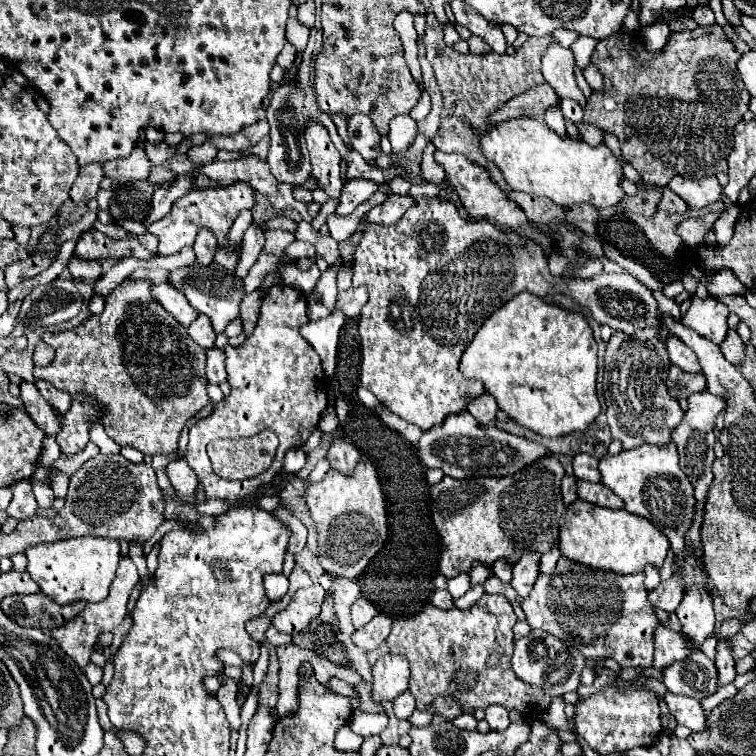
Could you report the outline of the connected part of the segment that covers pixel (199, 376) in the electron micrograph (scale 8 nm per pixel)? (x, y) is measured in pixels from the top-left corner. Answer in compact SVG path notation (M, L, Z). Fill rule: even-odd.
M124 281L106 297L106 307L98 317L92 315L90 321L82 321L70 331L46 333L42 339L54 347L56 357L46 367L34 367L34 379L44 379L68 393L82 389L82 393L94 393L98 401L106 401L104 429L120 447L130 445L144 455L172 455L178 451L178 437L186 421L208 403L206 351L194 345L186 329L162 311L162 305L150 297L150 289L148 281Z

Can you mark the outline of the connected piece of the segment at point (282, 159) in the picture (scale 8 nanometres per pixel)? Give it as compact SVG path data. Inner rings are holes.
M280 85L270 101L270 107L266 111L266 119L270 123L270 151L268 151L268 165L274 177L278 177L280 183L296 185L306 183L310 175L310 157L306 153L306 141L302 141L302 129L306 127L306 121L302 117L302 91L296 85Z

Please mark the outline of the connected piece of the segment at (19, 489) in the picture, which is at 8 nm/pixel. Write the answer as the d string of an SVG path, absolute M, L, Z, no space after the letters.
M22 479L18 483L12 483L10 489L12 489L12 501L10 501L6 513L18 521L22 521L26 517L34 517L38 505L36 505L34 493L32 493L32 481Z

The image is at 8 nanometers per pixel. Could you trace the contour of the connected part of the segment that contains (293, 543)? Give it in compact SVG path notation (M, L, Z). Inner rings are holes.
M274 509L272 511L272 515L280 521L282 519L282 523L290 529L290 539L288 539L288 551L290 553L298 553L302 547L304 547L304 543L306 543L306 527L300 523L300 519L296 519L288 509Z

